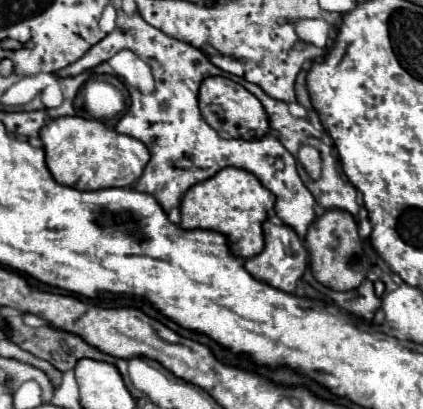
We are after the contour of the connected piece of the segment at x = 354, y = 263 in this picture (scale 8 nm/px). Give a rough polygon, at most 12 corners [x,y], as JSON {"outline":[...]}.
{"outline":[[348,211],[316,217],[304,237],[318,283],[356,289],[368,263]]}

